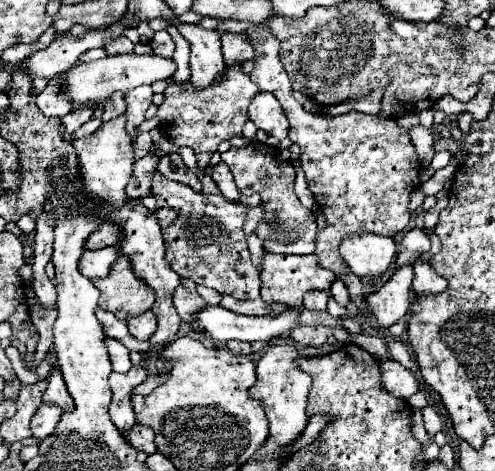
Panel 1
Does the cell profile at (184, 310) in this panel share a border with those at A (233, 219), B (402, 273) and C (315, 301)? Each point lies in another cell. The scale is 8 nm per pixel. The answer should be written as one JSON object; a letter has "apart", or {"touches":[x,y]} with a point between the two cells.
{"A":{"touches":[190,280]},"B":"apart","C":"apart"}

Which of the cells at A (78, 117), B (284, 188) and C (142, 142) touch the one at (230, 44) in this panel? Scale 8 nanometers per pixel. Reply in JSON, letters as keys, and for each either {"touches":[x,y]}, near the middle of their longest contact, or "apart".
{"A":"apart","B":"apart","C":"apart"}

